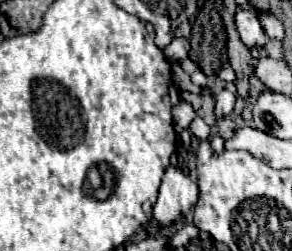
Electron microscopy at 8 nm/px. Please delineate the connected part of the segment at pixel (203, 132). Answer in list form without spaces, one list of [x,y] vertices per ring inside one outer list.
[[[199,116],[193,119],[189,126],[189,130],[200,140],[208,139],[210,133],[210,127]]]

